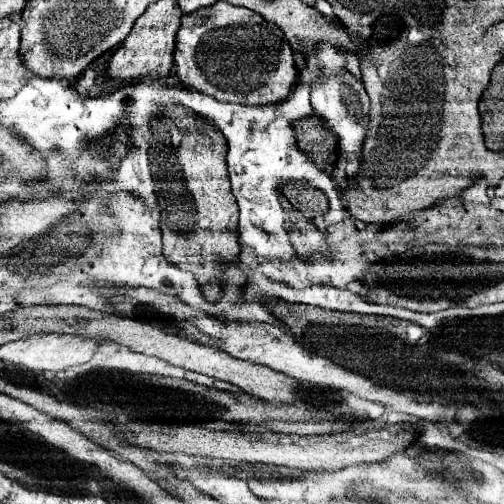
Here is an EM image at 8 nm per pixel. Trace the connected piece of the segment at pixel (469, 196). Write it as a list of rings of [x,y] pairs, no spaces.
[[[480,178],[476,182],[472,182],[468,188],[464,188],[462,196],[466,200],[476,200],[476,202],[488,202],[488,196],[486,196],[486,190],[488,190],[488,180]]]

